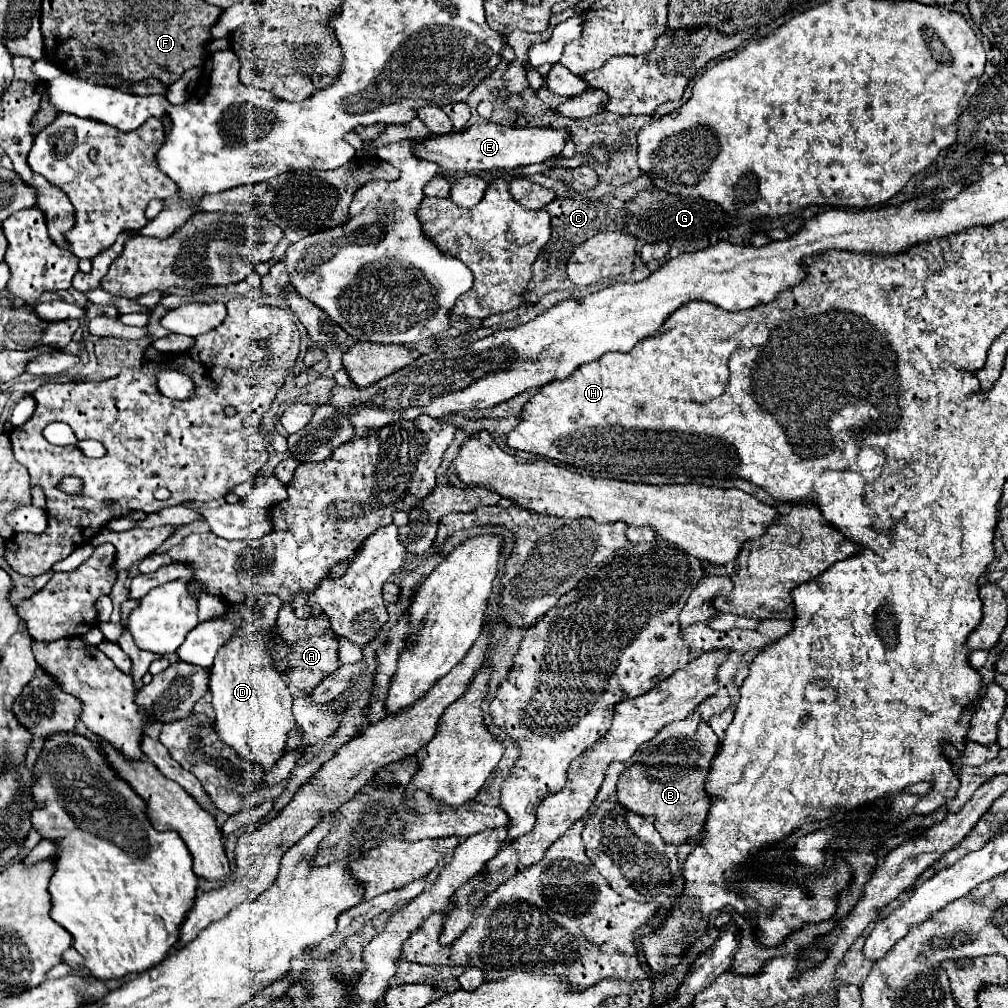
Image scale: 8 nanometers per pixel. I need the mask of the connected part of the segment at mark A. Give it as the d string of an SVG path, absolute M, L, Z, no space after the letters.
M283 604L279 610L279 618L277 618L277 626L279 626L279 634L283 638L283 642L289 646L291 654L289 654L289 668L285 670L285 676L289 678L289 682L299 688L299 690L313 690L317 688L325 676L333 674L341 664L339 664L339 640L331 630L331 620L327 620L325 614L319 616L311 616L311 618L297 618L293 612L291 604Z

